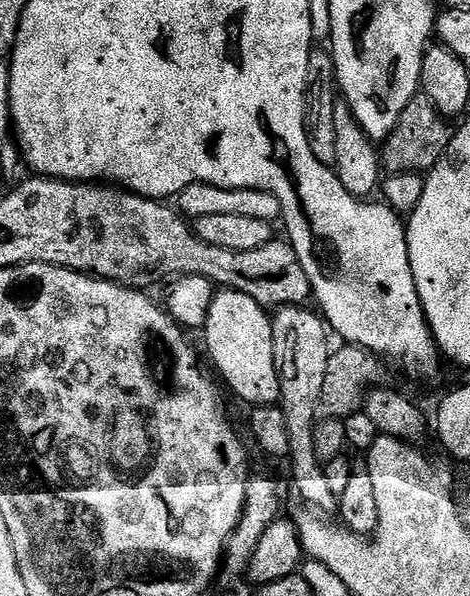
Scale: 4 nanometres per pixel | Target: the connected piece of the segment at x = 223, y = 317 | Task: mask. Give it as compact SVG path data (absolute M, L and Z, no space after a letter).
M216 291L209 306L207 324L201 336L207 339L207 352L227 388L247 406L271 406L279 399L279 375L275 373L272 317L240 292Z

